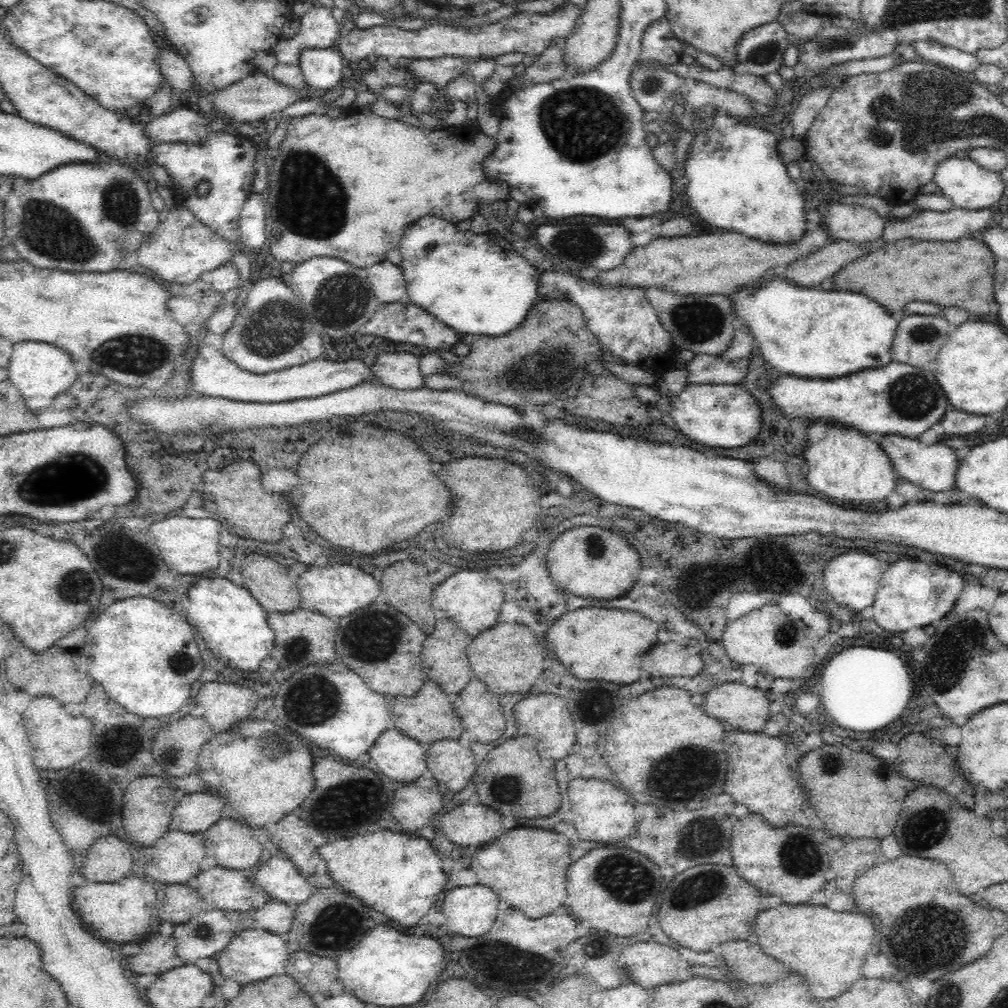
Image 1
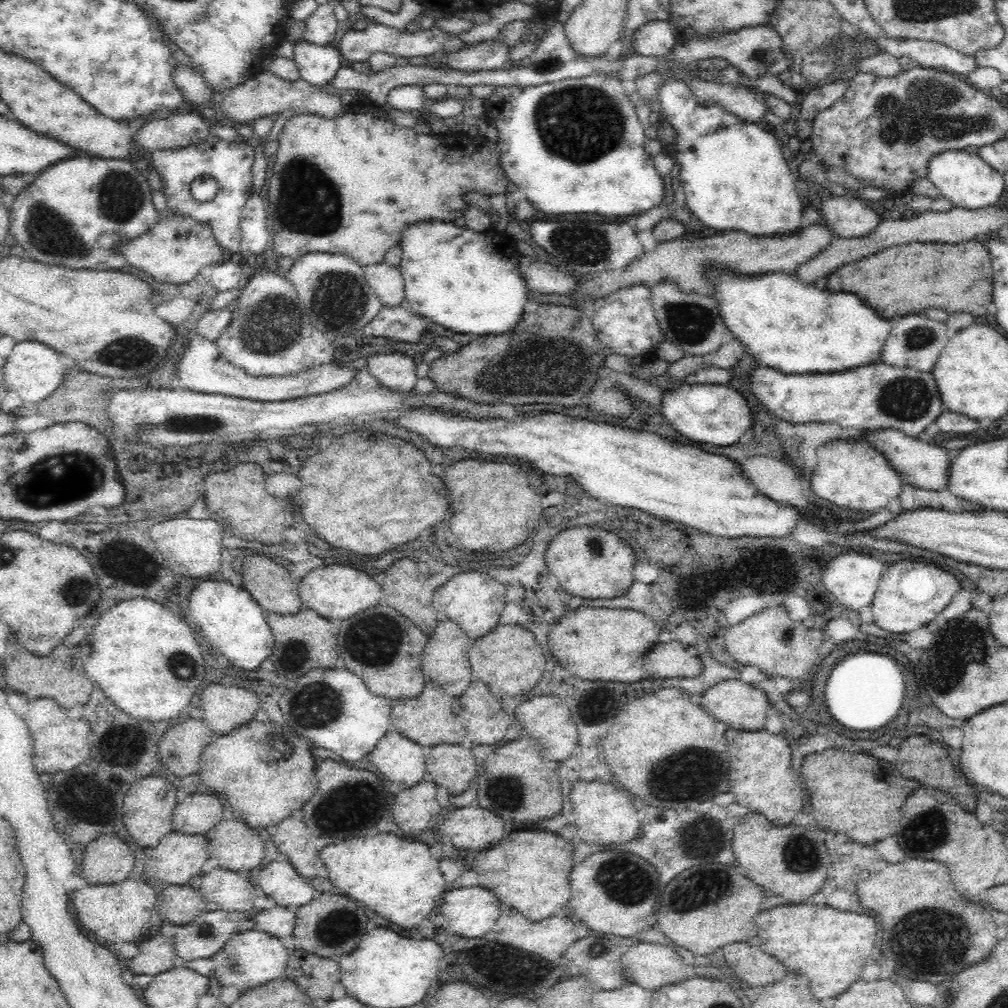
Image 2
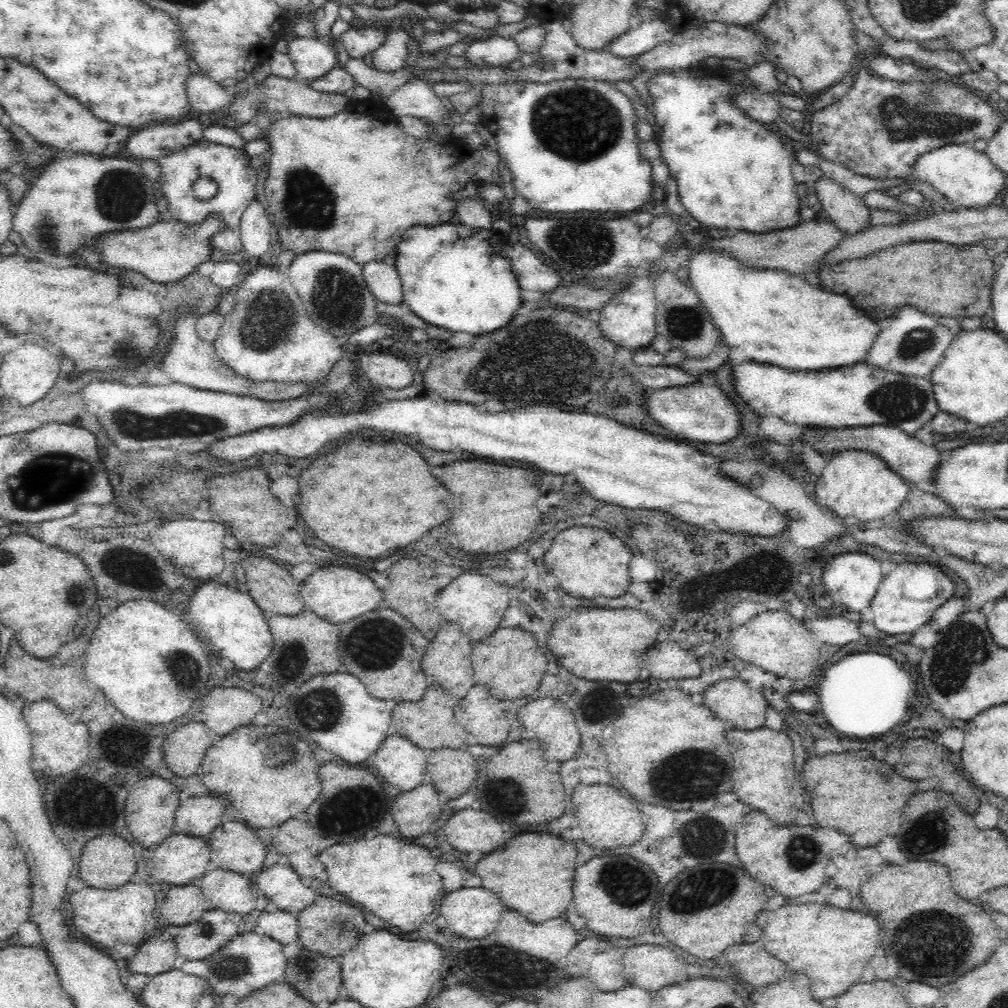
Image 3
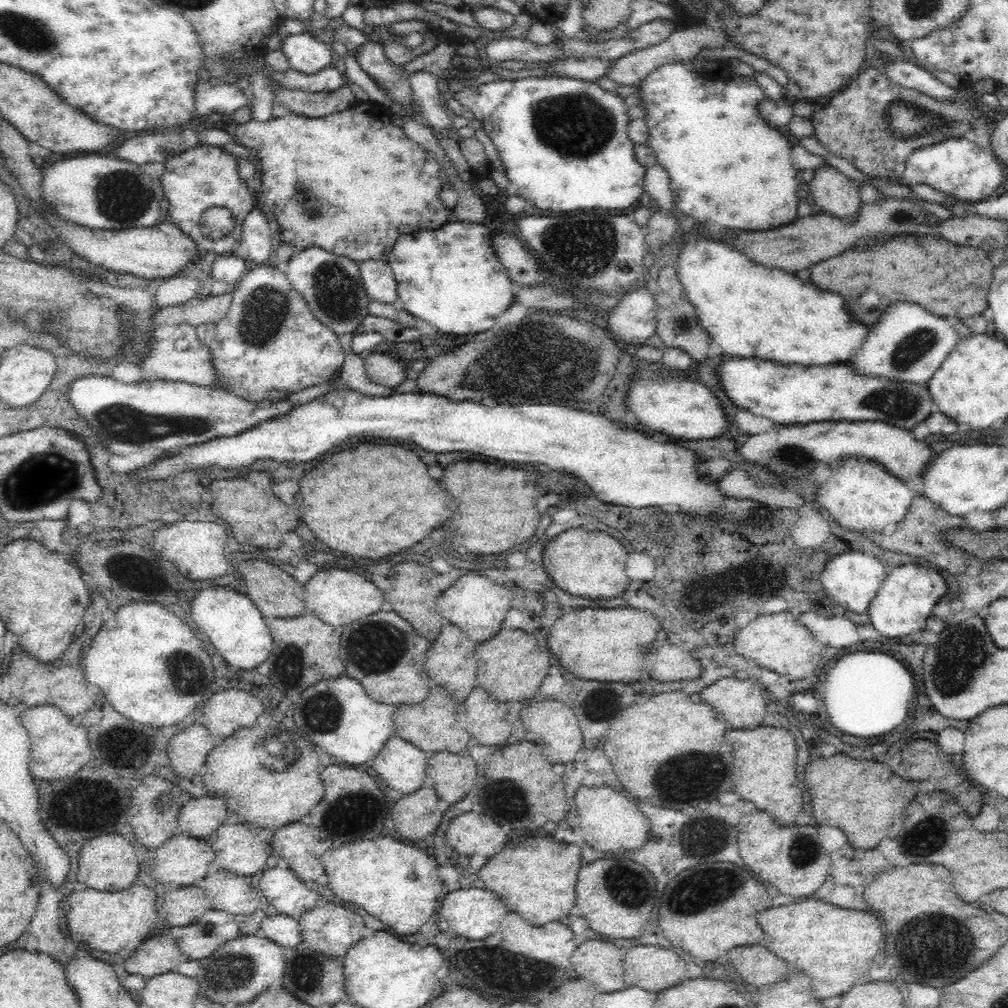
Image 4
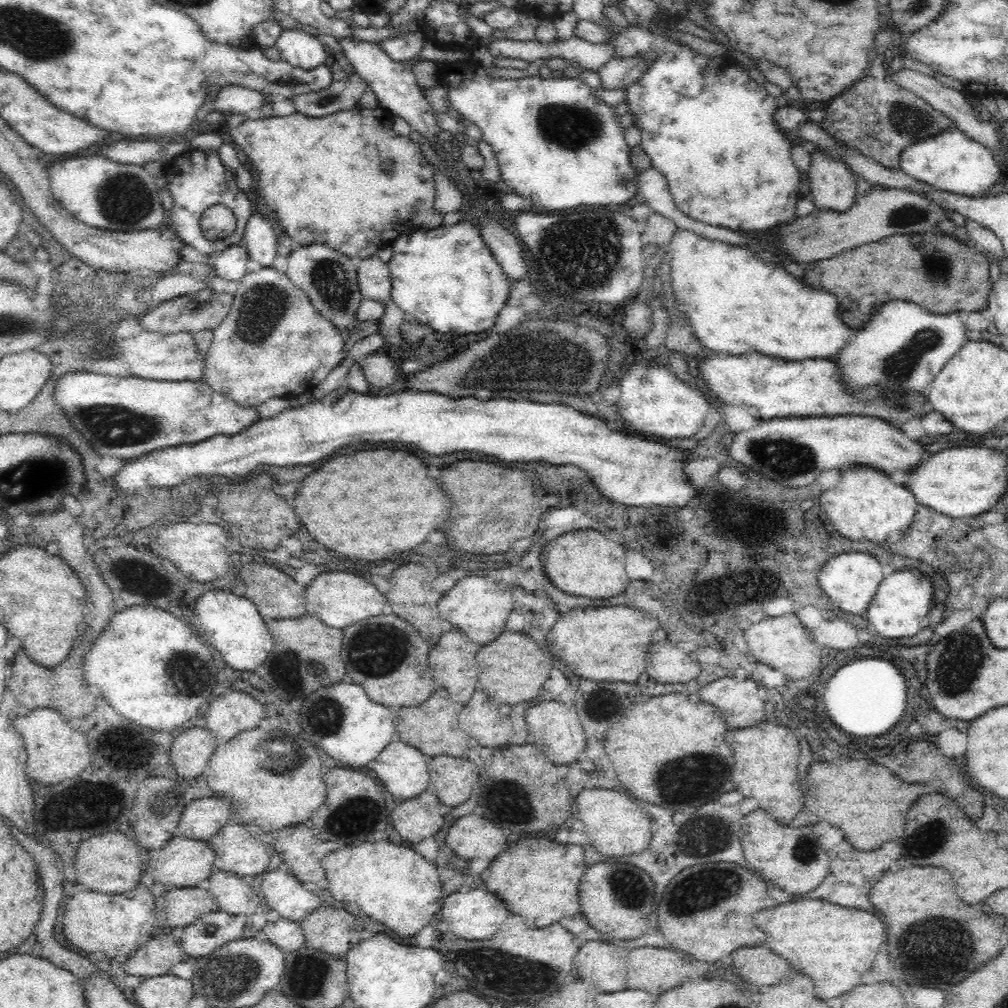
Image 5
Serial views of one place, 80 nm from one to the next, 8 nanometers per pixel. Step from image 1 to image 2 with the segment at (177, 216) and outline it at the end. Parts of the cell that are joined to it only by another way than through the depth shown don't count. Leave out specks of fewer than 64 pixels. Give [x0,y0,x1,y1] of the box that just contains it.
[114,213,228,284]

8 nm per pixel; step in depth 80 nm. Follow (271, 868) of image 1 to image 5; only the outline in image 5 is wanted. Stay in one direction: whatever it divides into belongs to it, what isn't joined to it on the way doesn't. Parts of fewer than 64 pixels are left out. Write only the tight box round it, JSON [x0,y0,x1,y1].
[260,869,322,922]

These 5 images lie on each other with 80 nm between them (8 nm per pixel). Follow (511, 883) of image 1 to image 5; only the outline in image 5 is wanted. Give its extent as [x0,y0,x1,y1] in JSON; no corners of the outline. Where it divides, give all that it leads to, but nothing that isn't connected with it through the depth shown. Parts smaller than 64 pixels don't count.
[480,838,586,928]

